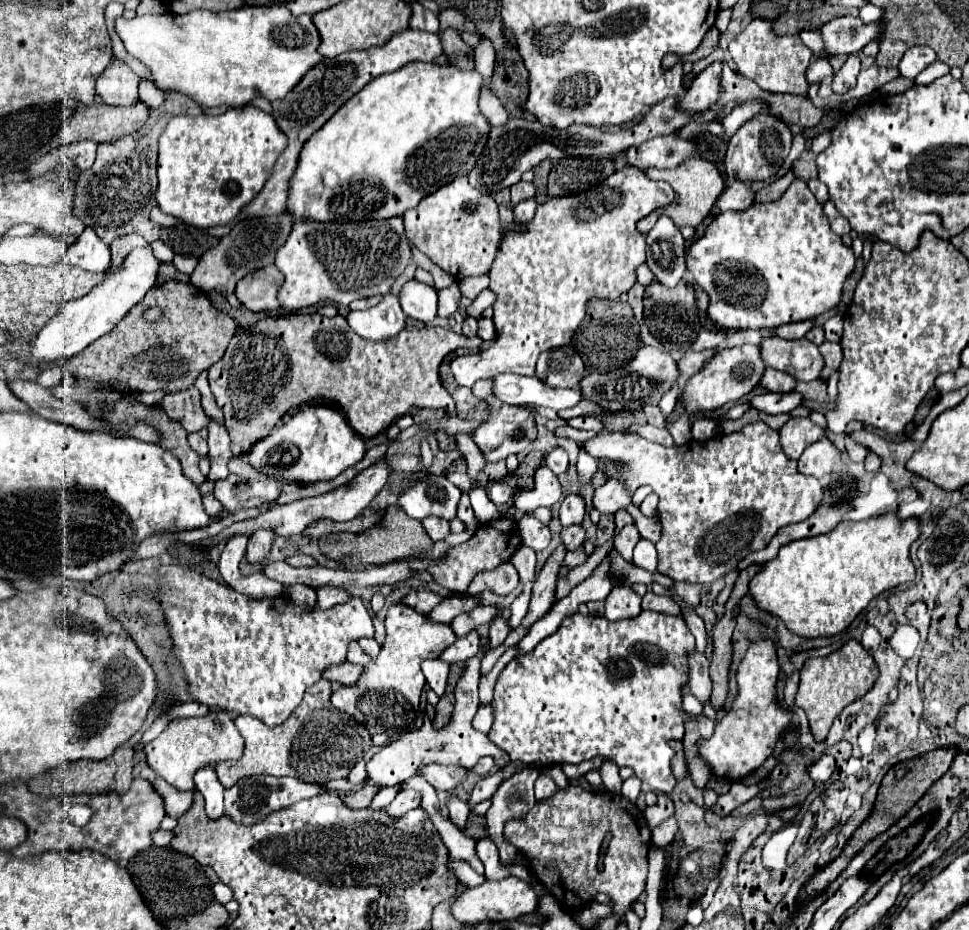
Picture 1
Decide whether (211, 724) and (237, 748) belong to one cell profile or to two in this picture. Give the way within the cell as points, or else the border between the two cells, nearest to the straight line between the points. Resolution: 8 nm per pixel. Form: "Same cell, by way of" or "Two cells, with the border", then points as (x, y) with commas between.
Same cell, by way of (236, 749)

